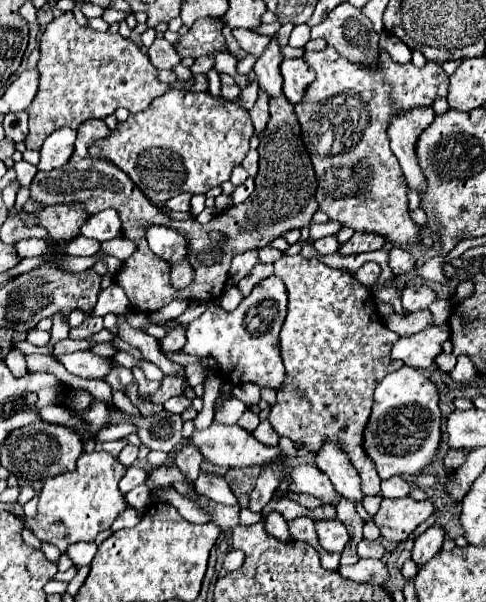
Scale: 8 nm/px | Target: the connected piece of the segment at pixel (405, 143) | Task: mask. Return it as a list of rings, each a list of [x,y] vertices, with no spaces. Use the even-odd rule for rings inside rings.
[[[416,107],[410,113],[398,115],[390,121],[390,147],[394,155],[400,161],[400,167],[404,171],[404,177],[408,181],[408,187],[416,193],[422,193],[426,189],[426,177],[422,173],[422,167],[418,165],[416,157],[416,141],[418,135],[434,121],[434,111],[430,107]]]

